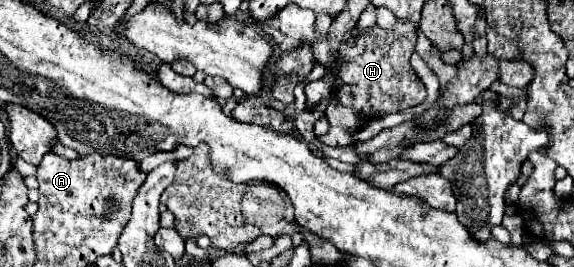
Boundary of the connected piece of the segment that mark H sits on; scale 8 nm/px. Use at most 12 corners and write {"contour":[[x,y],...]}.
{"contour":[[379,25],[345,47],[333,95],[367,115],[427,93],[409,57],[417,31]]}

